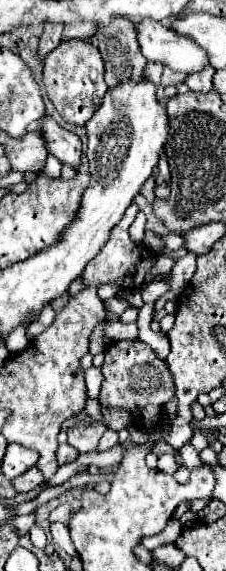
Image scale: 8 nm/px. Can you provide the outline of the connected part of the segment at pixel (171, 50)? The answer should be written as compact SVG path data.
M149 18L139 22L137 42L147 60L161 62L177 72L193 74L209 64L205 52L193 40L175 34L165 22L149 22Z

